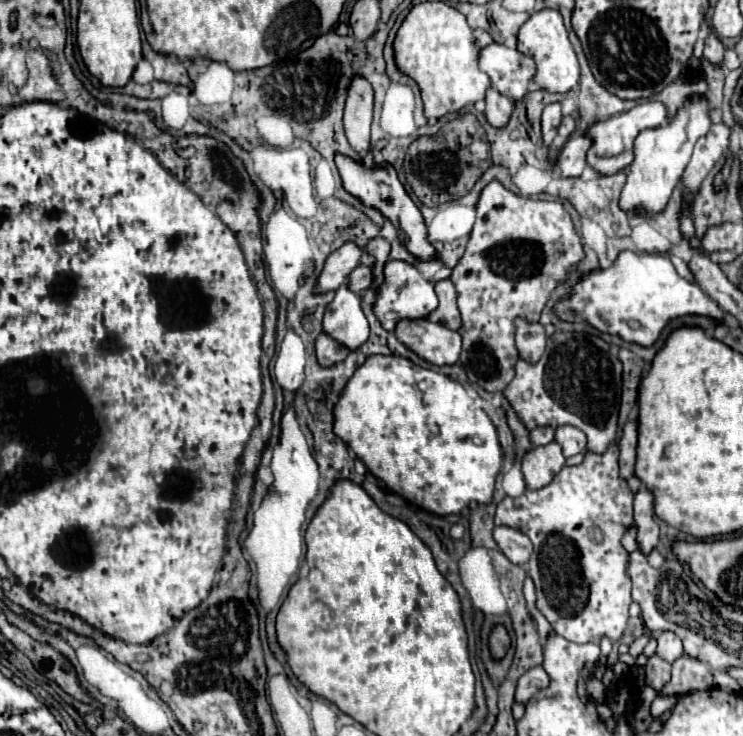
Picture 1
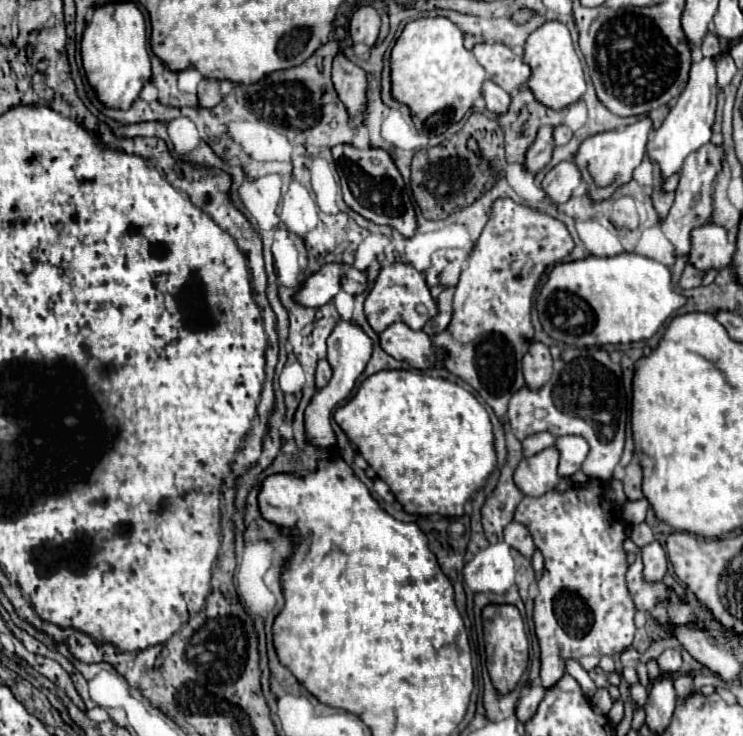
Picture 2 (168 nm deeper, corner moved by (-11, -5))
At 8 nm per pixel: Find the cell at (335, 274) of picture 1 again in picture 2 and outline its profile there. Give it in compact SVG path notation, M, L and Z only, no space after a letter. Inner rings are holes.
M335 262L325 264L319 272L311 274L305 280L299 294L295 294L295 300L311 308L325 306L341 290L341 270L343 270L343 264L335 264Z

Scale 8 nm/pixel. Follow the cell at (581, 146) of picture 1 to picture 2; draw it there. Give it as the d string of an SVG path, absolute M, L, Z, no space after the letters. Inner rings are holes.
M575 160L559 162L543 180L543 190L549 194L549 198L555 204L563 204L571 198L573 190L583 182L579 166L575 166Z

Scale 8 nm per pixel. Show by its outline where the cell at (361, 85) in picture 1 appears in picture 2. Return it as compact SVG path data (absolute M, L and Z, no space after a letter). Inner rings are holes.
M339 52L333 62L333 84L353 124L361 124L367 112L367 74Z

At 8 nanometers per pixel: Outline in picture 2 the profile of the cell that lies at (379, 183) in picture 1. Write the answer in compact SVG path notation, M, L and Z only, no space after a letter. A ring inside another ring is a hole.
M339 144L331 152L337 162L343 198L345 198L347 206L351 206L357 214L361 214L363 218L367 218L375 224L387 224L387 226L395 228L405 238L411 238L417 234L419 224L417 224L411 196L405 190L401 172L397 170L393 158L385 150L377 150L377 148L359 150L349 144Z

